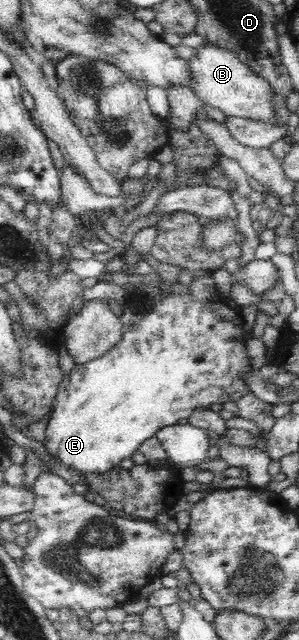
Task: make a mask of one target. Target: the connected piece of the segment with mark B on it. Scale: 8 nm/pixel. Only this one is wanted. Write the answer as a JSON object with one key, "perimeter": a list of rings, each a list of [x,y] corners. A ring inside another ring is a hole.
{"perimeter":[[[204,46],[200,53],[190,59],[191,89],[200,100],[213,108],[222,110],[227,117],[260,119],[268,124],[273,123],[273,89],[264,77],[258,77],[248,65],[242,64],[238,57],[228,49]]]}

